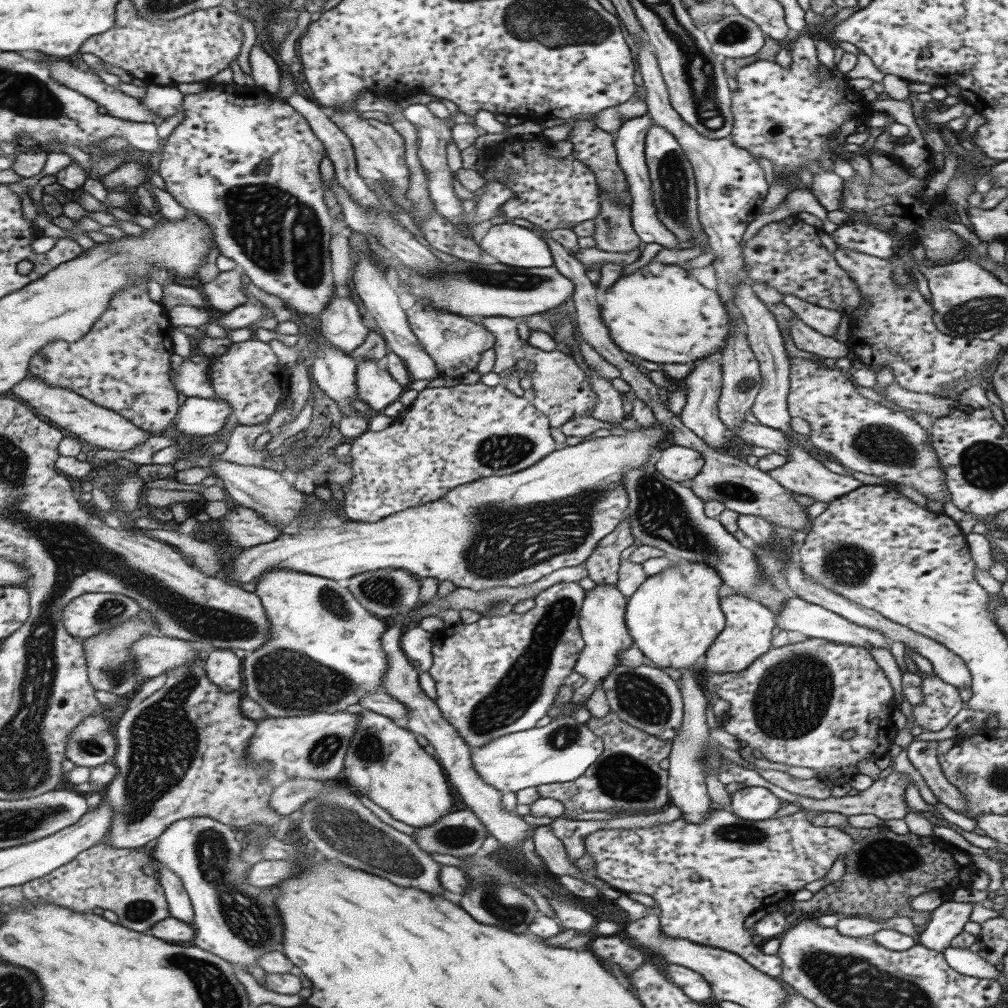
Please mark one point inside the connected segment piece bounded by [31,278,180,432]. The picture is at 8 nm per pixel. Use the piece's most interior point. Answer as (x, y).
(124, 364)

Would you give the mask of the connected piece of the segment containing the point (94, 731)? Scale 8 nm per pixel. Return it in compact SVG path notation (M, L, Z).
M101 712L85 719L70 735L68 759L75 766L97 768L97 766L113 762L117 751L118 742L115 742L111 726Z

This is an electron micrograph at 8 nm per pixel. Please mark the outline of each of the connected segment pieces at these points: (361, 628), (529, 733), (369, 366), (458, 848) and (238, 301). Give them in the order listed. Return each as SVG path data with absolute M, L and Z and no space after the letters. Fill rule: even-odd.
M276 568L270 570L267 575L263 575L256 585L256 591L268 612L268 619L271 623L271 636L269 640L257 650L254 650L244 658L244 692L249 699L256 700L265 709L269 717L283 716L309 716L318 712L337 712L357 707L366 694L372 694L378 690L383 690L382 678L388 670L388 656L382 649L381 636L386 631L384 620L370 613L366 606L363 606L346 588L340 588L337 582L325 579L325 577L305 574L305 572L295 572L286 568Z
M570 714L558 716L547 726L529 728L519 732L512 732L497 738L492 738L487 744L477 748L469 748L472 769L477 776L489 786L502 792L517 792L521 788L531 788L551 783L564 783L575 780L583 771L593 764L603 750L602 740L593 734L584 724L579 724Z
M375 360L357 363L355 376L357 398L365 402L372 413L380 412L403 393L402 386Z
M451 811L429 826L416 828L412 839L419 850L449 856L468 856L480 852L481 842L487 836L486 828L472 811Z
M241 268L219 272L215 279L204 285L204 295L212 308L218 312L231 312L248 301L249 294L243 291L243 274Z

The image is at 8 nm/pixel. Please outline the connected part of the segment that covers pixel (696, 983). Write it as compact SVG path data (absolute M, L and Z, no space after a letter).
M670 963L663 965L663 972L667 979L681 989L689 999L699 1003L707 1003L711 1006L717 1003L713 999L713 993L709 989L709 985L697 972Z

